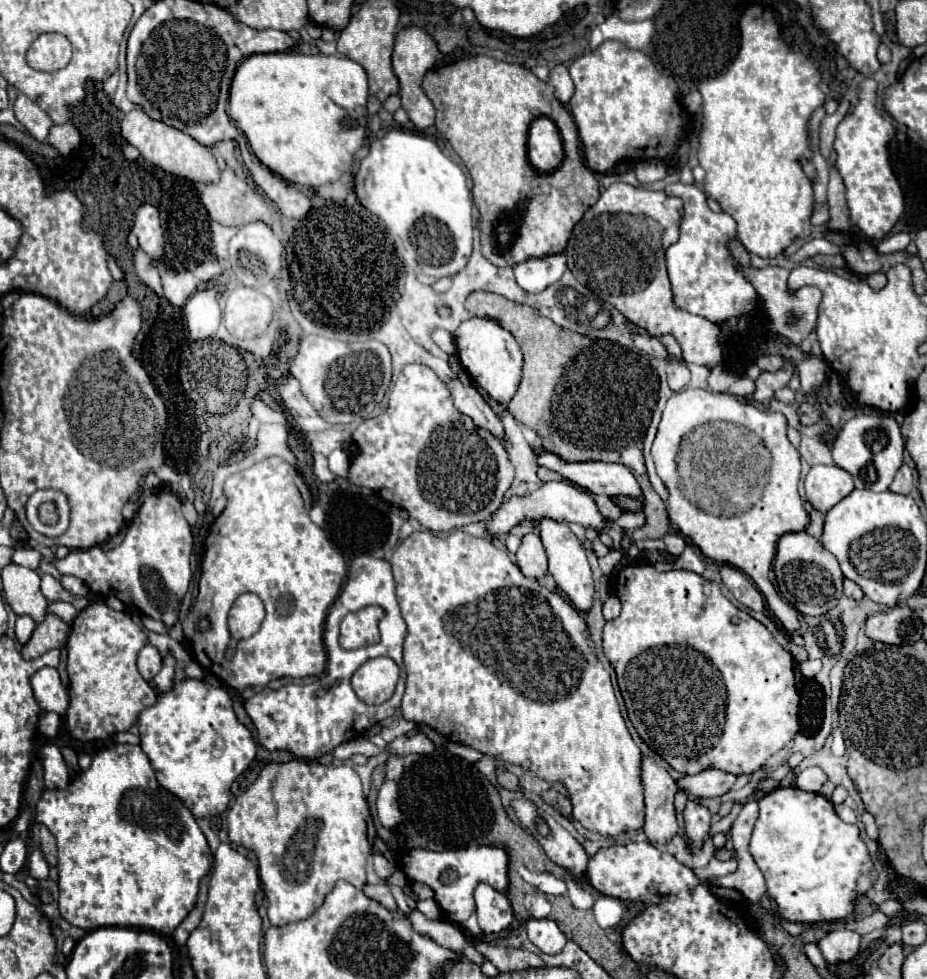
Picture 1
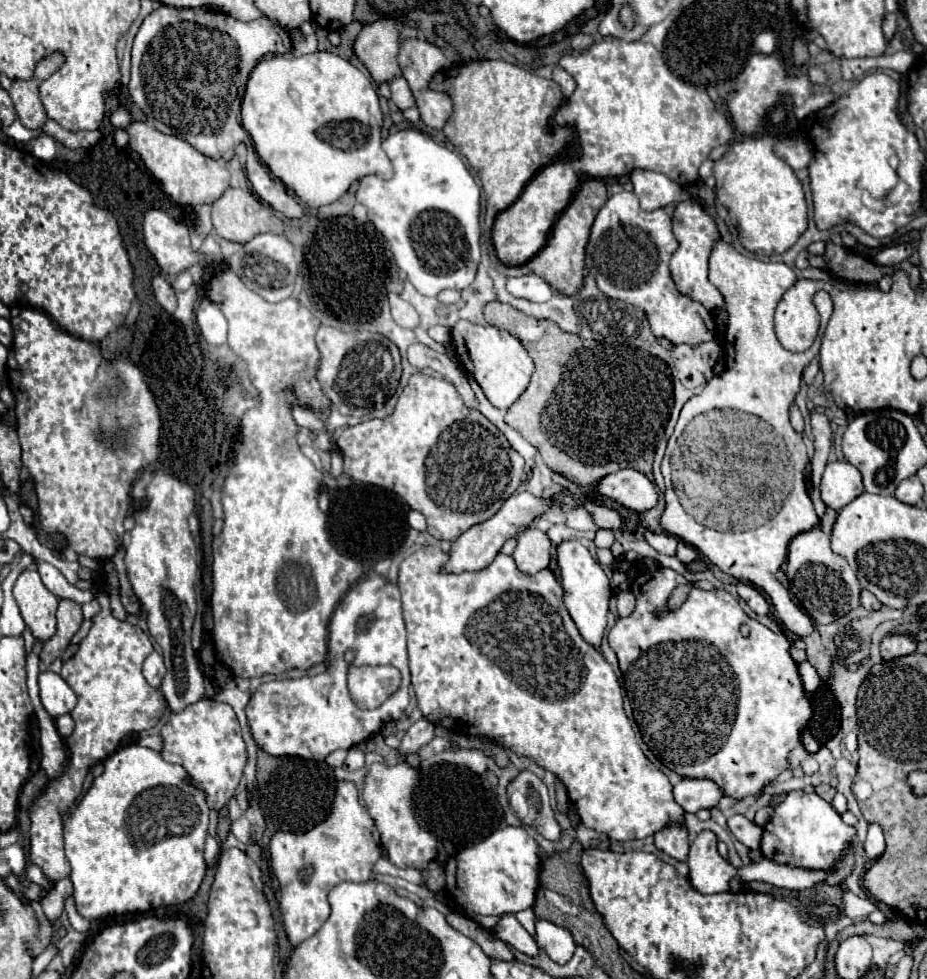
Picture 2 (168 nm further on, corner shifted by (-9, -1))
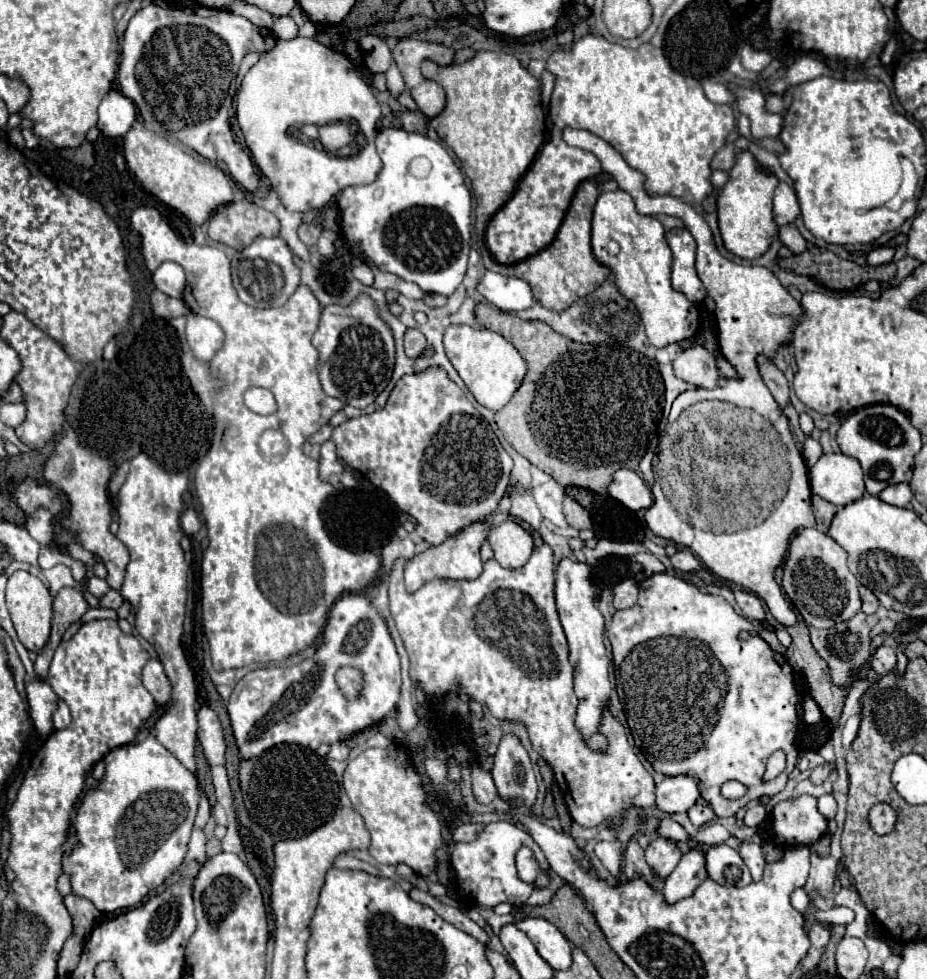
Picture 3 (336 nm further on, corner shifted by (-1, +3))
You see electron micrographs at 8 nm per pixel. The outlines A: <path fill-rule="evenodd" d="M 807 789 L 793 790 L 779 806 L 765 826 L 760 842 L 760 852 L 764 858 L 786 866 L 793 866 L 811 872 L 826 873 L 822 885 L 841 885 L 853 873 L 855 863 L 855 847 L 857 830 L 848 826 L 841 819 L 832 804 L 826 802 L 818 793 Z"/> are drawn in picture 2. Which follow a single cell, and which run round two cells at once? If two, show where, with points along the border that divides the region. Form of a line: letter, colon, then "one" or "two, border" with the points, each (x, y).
A: one

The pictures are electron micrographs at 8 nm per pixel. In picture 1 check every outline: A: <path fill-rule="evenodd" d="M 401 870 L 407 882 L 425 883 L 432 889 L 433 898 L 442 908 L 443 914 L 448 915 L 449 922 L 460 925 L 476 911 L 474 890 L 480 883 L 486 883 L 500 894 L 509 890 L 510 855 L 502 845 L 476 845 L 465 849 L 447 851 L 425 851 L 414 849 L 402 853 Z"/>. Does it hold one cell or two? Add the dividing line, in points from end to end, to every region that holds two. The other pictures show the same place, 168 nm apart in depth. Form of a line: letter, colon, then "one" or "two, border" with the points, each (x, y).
A: one

